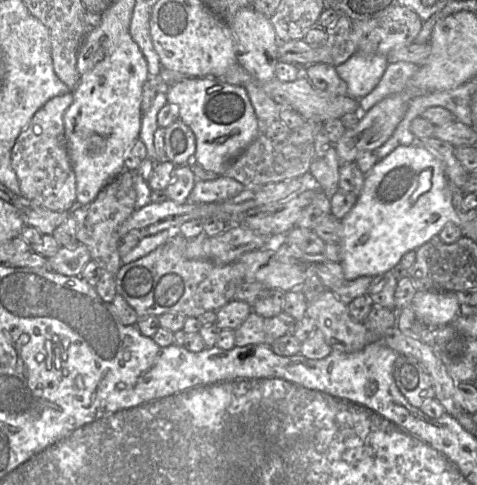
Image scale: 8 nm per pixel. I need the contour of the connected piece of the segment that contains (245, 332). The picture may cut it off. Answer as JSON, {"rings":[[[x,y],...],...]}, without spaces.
{"rings":[[[253,311],[235,330],[235,346],[272,345],[277,339],[292,334],[296,321],[285,313],[265,318]]]}

